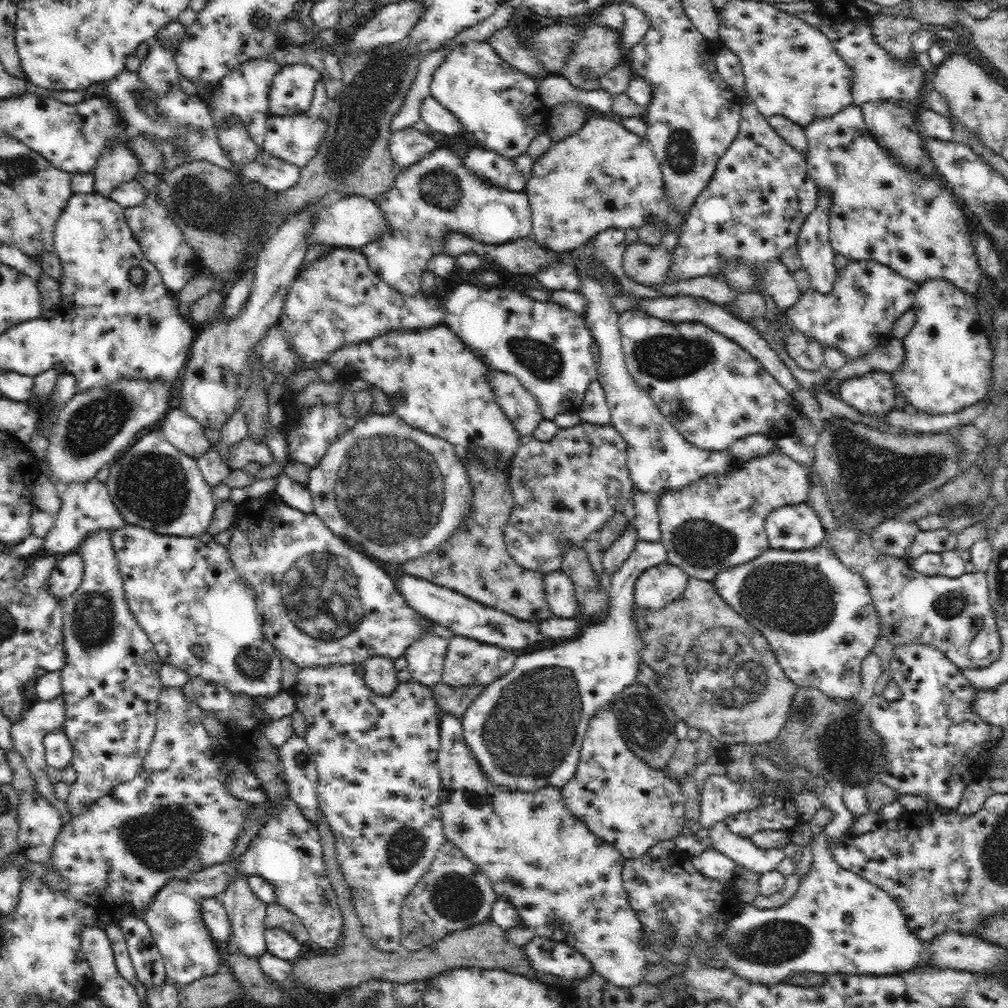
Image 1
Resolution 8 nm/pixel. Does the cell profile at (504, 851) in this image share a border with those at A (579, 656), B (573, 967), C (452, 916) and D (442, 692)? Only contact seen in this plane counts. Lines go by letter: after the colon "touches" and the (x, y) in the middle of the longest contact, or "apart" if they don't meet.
A: touches (488, 777)
B: touches (568, 945)
C: touches (476, 864)
D: touches (449, 713)

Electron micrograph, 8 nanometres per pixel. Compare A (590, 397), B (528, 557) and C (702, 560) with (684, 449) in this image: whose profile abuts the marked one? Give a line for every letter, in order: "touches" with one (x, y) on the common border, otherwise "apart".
A: touches (605, 399)
B: touches (626, 454)
C: touches (698, 478)

